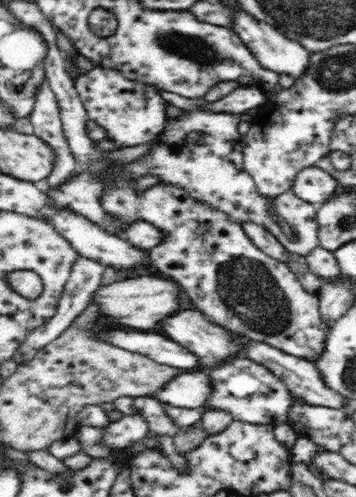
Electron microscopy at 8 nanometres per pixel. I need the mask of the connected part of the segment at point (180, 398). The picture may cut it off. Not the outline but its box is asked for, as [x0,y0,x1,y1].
[152,371,211,411]

